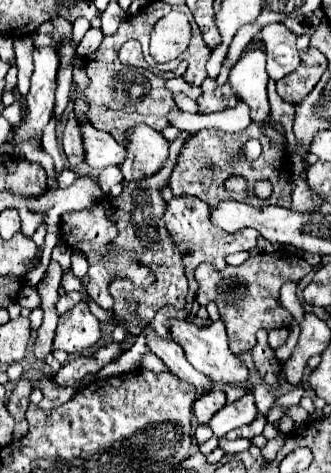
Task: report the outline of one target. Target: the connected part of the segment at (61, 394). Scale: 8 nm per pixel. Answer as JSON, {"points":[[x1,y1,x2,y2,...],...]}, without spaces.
{"points":[[41,378,35,380,32,383,33,389,41,389,44,398,42,402,38,404,40,410,54,410,58,406,62,406,64,402,68,402,72,396,74,396,74,390,72,388,62,388,62,386,56,386,52,380]]}

